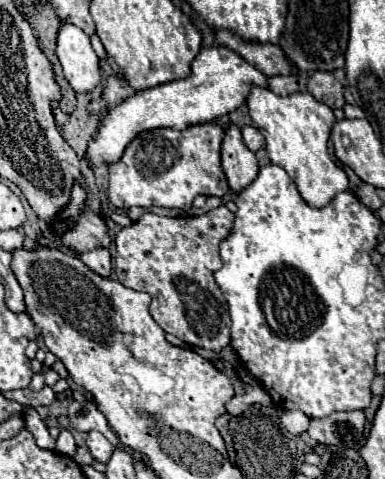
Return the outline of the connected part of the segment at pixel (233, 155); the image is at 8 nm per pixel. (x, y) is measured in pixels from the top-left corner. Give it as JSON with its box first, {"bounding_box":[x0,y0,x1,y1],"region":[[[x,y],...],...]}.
{"bounding_box":[222,124,260,194],"region":[[[232,124],[226,130],[224,142],[222,142],[222,168],[230,188],[236,194],[246,190],[258,176],[258,168],[260,168],[258,160],[254,152],[250,152],[242,142],[240,128],[236,124]]]}

